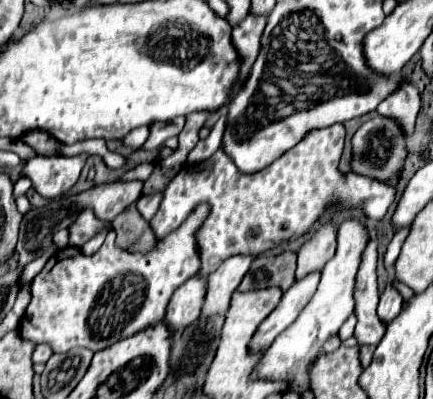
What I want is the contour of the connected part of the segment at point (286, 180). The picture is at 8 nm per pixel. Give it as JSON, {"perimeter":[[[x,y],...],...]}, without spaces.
{"perimeter":[[[331,125],[329,129],[313,131],[313,133],[309,133],[309,137],[305,137],[305,141],[297,143],[289,153],[279,157],[277,163],[271,163],[267,169],[261,169],[251,175],[241,173],[233,165],[233,161],[229,161],[229,157],[225,157],[225,153],[221,153],[221,149],[203,163],[185,165],[177,173],[177,177],[167,185],[161,207],[159,207],[157,215],[153,217],[153,231],[155,231],[157,239],[161,239],[167,233],[171,233],[173,229],[177,229],[181,225],[181,221],[185,221],[185,217],[193,211],[195,205],[199,205],[203,201],[211,203],[211,217],[205,221],[205,225],[199,229],[199,235],[197,235],[197,243],[199,243],[199,251],[201,251],[199,273],[209,275],[209,273],[213,273],[213,269],[219,267],[219,263],[229,259],[233,253],[259,255],[259,253],[271,249],[271,241],[277,245],[283,241],[295,241],[323,215],[325,207],[333,201],[339,201],[343,205],[359,205],[369,219],[377,219],[377,221],[383,219],[387,209],[395,201],[397,191],[391,183],[385,183],[385,181],[375,181],[375,179],[355,175],[355,173],[341,175],[337,165],[339,165],[339,157],[343,151],[343,139],[345,139],[343,125]]]}

